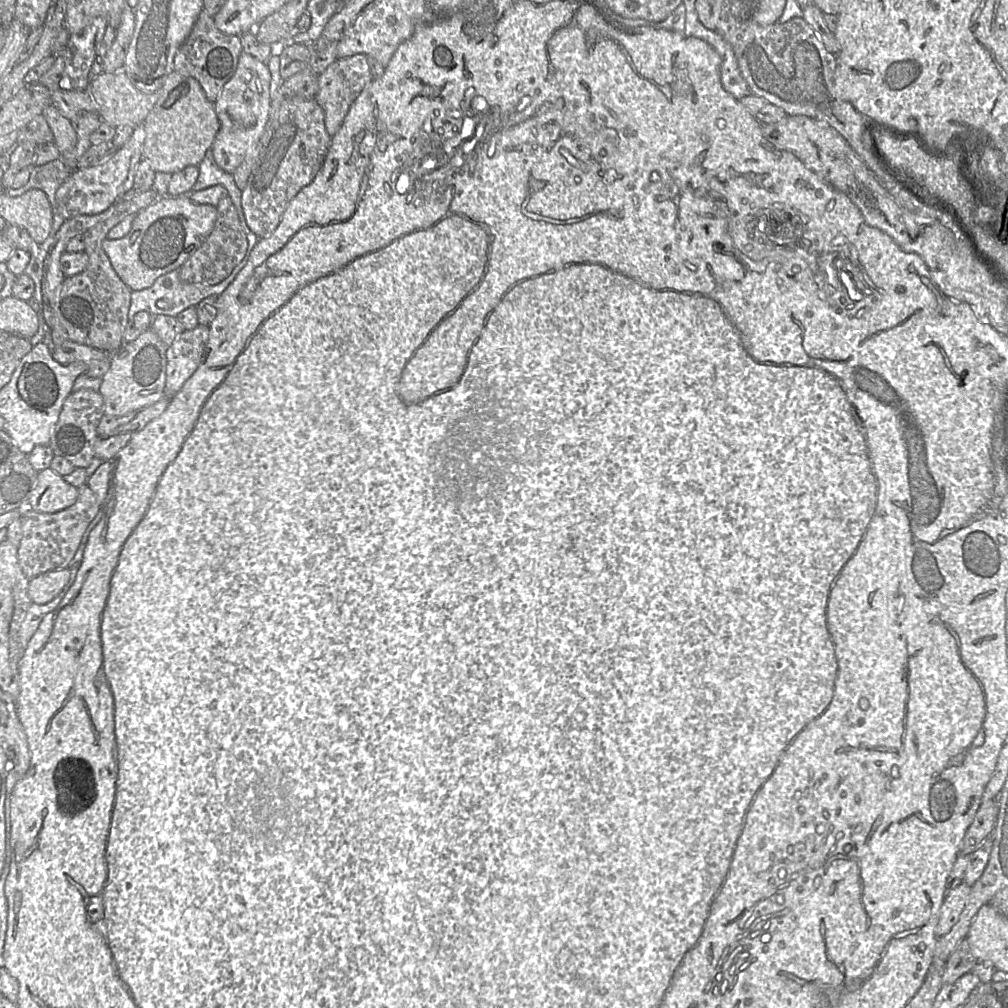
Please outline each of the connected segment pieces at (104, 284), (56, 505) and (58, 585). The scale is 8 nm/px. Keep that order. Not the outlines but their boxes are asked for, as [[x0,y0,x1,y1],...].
[[49,189,160,353],[26,467,78,513],[28,568,70,605]]

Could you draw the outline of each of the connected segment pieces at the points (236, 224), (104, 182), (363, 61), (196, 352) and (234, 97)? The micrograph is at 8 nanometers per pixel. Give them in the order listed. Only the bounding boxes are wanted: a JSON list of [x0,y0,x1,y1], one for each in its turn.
[[180,196,249,285],[55,124,145,220],[315,54,373,137],[164,325,209,399],[211,51,271,174]]

